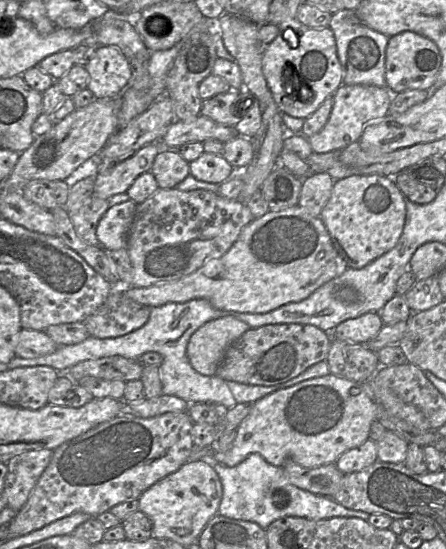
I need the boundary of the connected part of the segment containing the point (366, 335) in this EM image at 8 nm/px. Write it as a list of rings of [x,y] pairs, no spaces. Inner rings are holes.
[[[368,312],[340,323],[330,336],[359,344],[367,344],[383,326],[384,323],[378,312]]]

